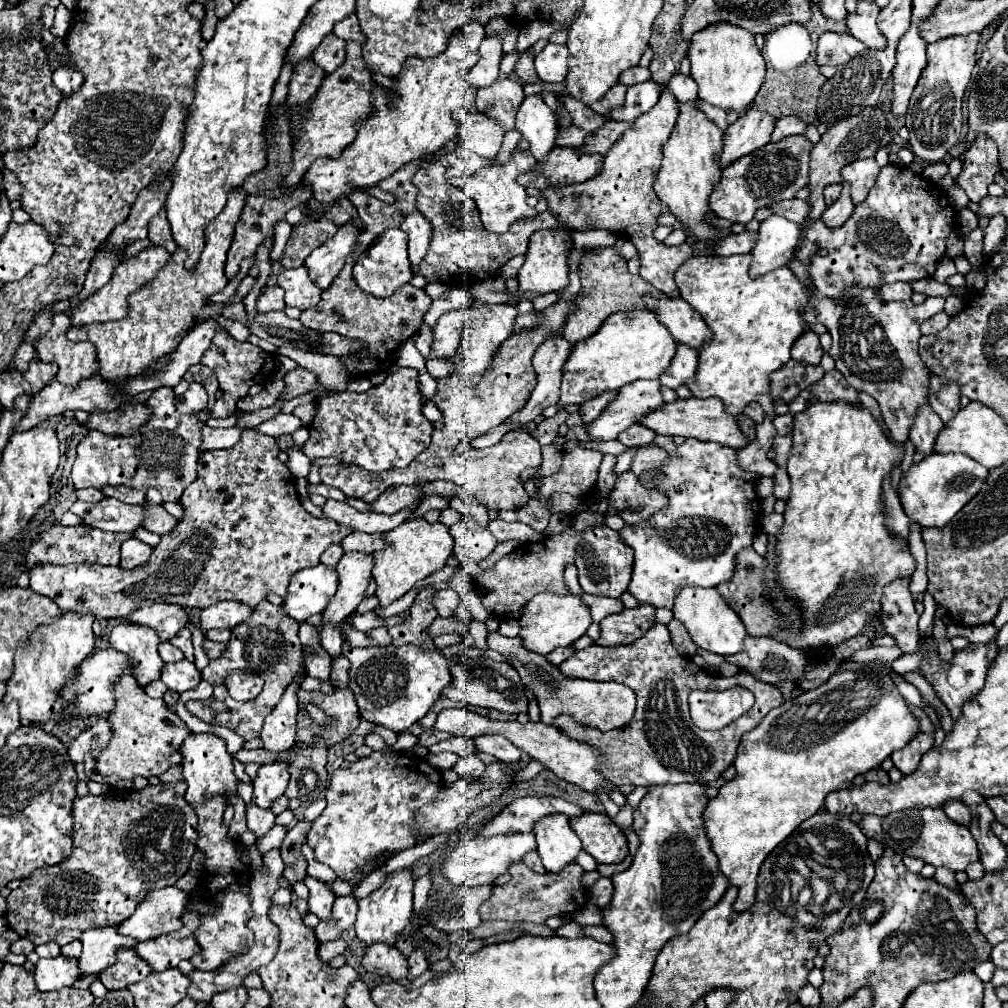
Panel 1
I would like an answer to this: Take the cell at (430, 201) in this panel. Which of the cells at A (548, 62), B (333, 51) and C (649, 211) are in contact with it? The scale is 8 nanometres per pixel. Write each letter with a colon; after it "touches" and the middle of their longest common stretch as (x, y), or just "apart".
A: apart
B: apart
C: touches (556, 219)

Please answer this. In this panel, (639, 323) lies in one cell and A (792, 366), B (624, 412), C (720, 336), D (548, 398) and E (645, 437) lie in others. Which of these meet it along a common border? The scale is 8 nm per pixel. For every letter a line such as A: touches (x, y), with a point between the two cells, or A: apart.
A: apart
B: touches (634, 381)
C: apart
D: touches (560, 382)
E: apart

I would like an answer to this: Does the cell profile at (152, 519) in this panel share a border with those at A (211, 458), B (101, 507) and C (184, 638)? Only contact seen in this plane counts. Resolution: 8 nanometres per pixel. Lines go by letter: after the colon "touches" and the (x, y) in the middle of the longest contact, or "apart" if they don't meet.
A: touches (171, 529)
B: touches (143, 515)
C: apart

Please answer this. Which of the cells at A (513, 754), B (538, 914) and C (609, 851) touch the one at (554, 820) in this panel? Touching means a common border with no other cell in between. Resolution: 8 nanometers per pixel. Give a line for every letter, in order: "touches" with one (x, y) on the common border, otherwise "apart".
A: apart
B: touches (561, 869)
C: touches (576, 834)

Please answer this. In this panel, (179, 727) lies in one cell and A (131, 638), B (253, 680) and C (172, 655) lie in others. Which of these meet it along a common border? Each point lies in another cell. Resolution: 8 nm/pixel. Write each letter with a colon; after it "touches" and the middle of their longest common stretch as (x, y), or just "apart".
A: touches (136, 682)
B: apart
C: apart

